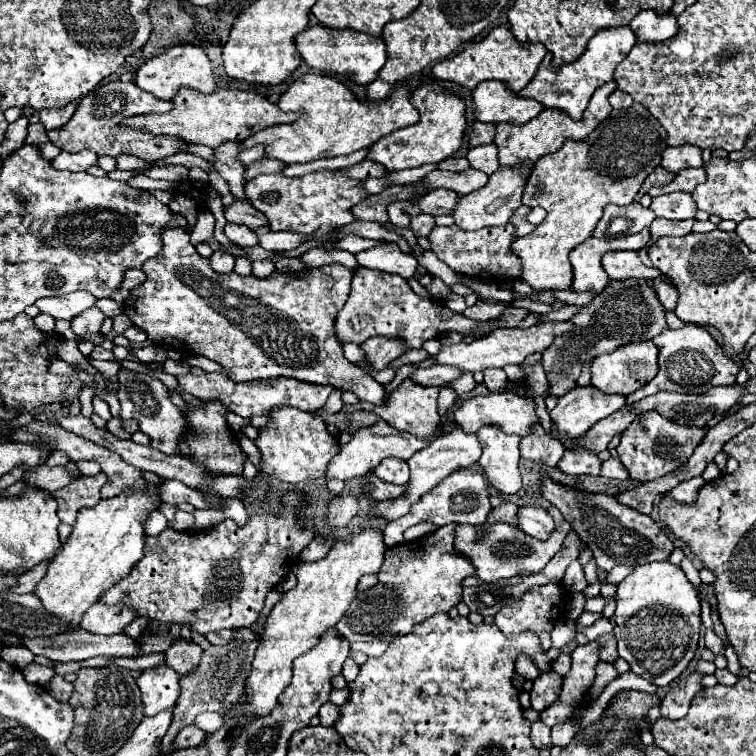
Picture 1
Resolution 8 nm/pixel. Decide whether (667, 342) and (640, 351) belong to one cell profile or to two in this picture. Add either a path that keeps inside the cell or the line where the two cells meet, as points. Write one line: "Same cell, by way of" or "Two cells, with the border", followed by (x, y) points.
Two cells, with the border (626, 397), (645, 387), (657, 376), (659, 349), (652, 341)

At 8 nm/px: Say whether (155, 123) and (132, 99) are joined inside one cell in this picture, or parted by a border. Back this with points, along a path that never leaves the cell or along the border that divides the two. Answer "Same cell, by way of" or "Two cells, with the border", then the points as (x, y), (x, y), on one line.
Two cells, with the border (169, 102), (169, 109), (165, 113), (131, 116), (125, 118), (121, 124), (141, 132), (148, 132), (153, 136), (177, 137), (184, 140), (188, 145)

